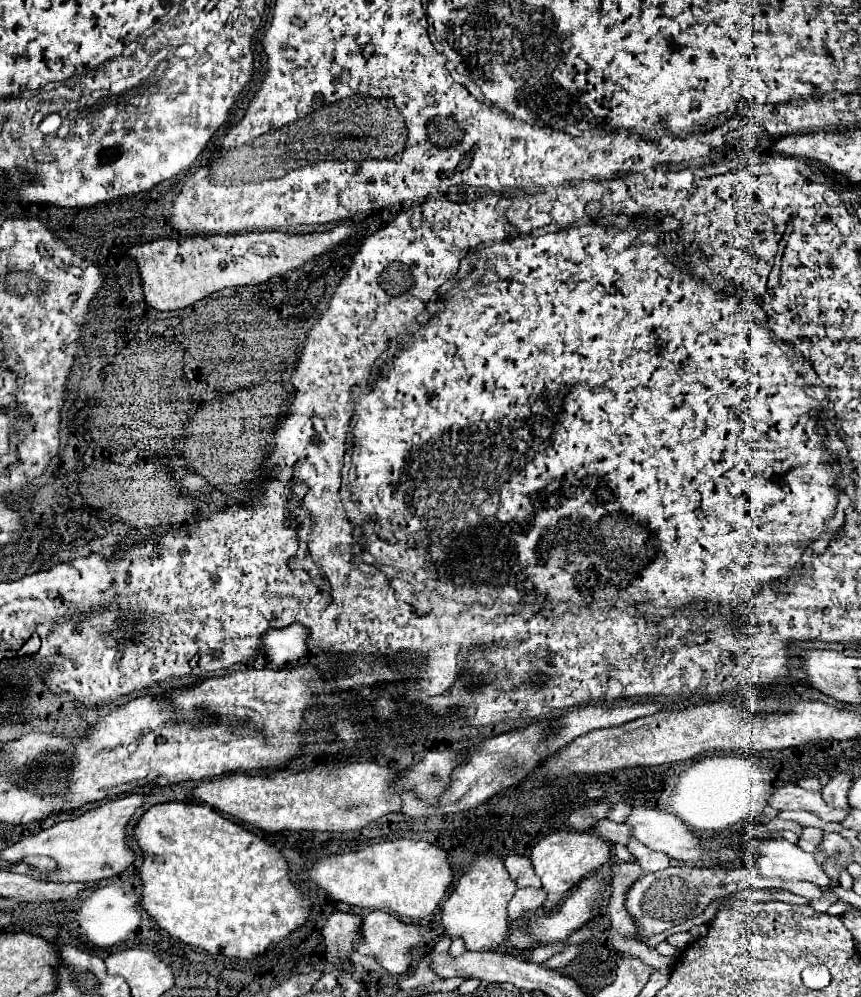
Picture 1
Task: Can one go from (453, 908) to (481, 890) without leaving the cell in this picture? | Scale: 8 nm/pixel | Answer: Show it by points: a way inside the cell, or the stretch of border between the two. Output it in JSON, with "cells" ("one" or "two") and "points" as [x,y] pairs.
{"cells":"one","points":[[466,897]]}

